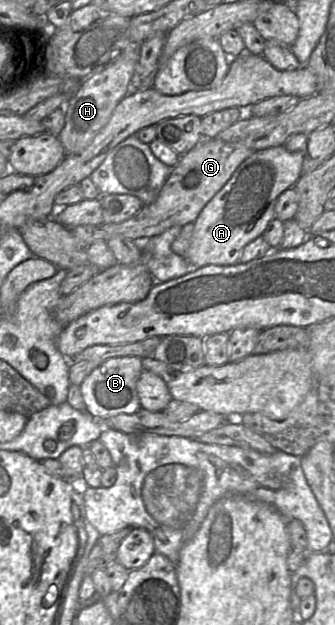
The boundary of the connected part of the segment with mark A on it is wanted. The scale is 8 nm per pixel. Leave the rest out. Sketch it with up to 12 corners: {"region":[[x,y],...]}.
{"region":[[255,151],[205,205],[185,259],[239,262],[302,175],[303,154]]}

